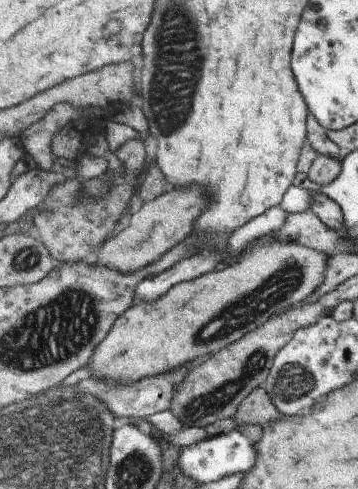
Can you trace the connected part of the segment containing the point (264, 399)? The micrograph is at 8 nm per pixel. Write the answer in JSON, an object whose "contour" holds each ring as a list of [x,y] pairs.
{"contour":[[[264,387],[255,389],[241,405],[239,411],[233,415],[239,425],[260,424],[267,425],[281,419],[281,411],[271,401],[269,393]]]}

